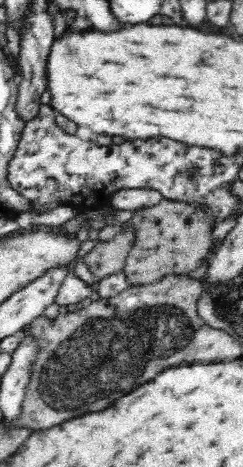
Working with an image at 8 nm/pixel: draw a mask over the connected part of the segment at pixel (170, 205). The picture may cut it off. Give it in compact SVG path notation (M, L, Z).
M163 199L156 206L135 210L132 217L121 226L121 230L132 234L123 266L129 288L150 286L168 276L188 275L191 270L198 268L212 244L209 220L210 217L200 207L182 201Z

